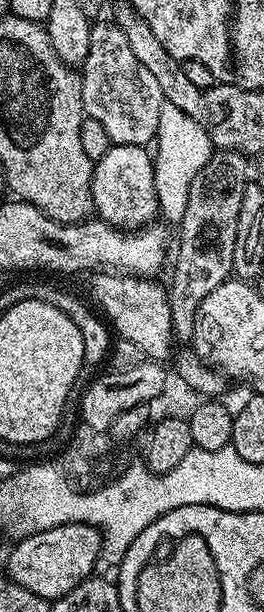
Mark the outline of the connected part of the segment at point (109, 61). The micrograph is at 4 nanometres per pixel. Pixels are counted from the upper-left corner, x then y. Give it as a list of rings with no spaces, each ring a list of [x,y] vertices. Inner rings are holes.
[[[96,22],[90,32],[90,52],[82,67],[82,100],[87,117],[98,120],[106,128],[113,144],[147,147],[158,132],[158,112],[165,102],[158,80],[130,48],[130,40],[119,26],[108,22]]]

